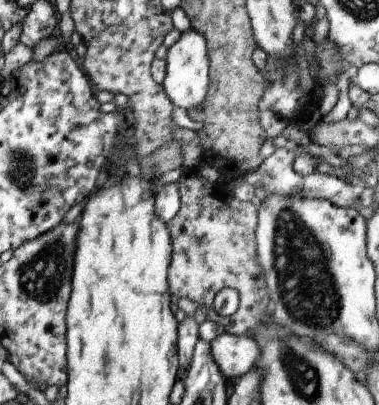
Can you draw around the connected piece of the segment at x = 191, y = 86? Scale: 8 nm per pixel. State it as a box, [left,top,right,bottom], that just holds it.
[162,28,210,112]

